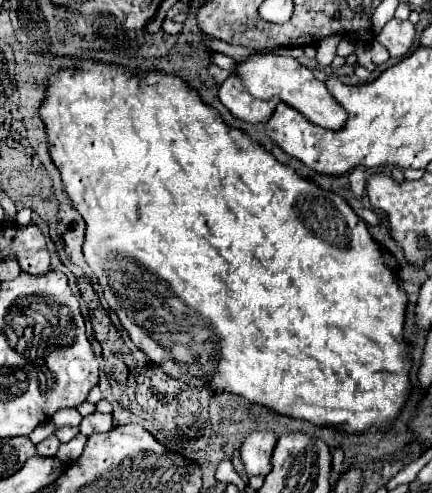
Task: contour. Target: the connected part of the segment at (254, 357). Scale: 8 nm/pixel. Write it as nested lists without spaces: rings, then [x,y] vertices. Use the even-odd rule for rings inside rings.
[[[82,61],[82,68],[65,69],[50,77],[50,89],[44,97],[40,115],[48,129],[50,157],[62,175],[64,191],[68,193],[72,207],[86,221],[84,257],[132,343],[144,351],[154,365],[190,387],[230,391],[252,403],[260,403],[278,415],[306,419],[318,427],[330,427],[344,433],[364,433],[370,427],[392,427],[404,409],[412,387],[412,347],[404,339],[408,297],[384,263],[382,249],[368,233],[366,223],[342,197],[320,189],[310,179],[302,179],[292,167],[280,165],[272,153],[262,149],[246,133],[224,125],[216,109],[208,109],[208,105],[196,97],[194,89],[170,75],[148,73],[140,77],[134,69]],[[174,299],[180,299],[186,305],[174,305]]]

